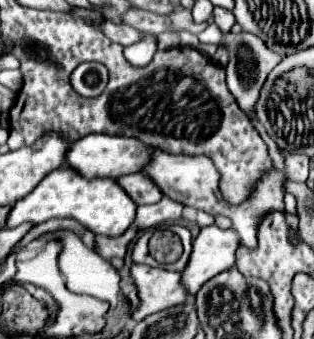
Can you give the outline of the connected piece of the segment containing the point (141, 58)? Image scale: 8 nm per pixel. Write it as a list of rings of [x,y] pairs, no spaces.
[[[143,35],[139,43],[133,43],[131,47],[125,47],[125,57],[133,67],[145,67],[157,51],[157,39],[155,35]]]

